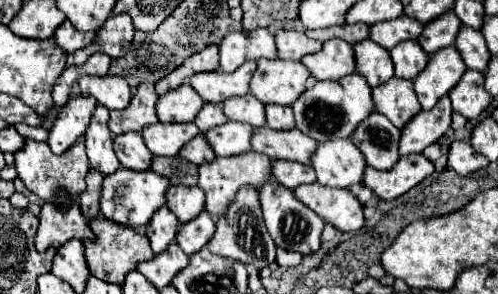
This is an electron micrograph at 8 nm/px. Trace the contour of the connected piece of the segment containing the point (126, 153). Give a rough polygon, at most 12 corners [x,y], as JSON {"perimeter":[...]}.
{"perimeter":[[140,133],[118,135],[114,151],[122,167],[146,171],[154,155]]}

